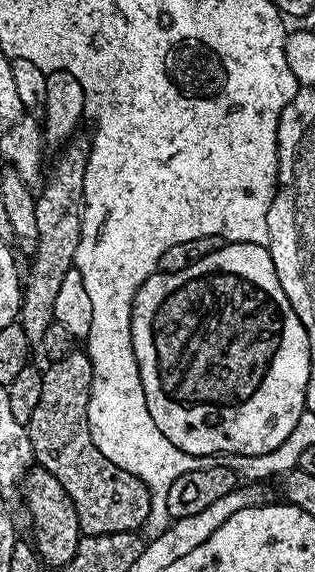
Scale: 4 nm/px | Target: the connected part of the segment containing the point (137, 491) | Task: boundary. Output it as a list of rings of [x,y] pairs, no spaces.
[[[72,349],[48,367],[51,368],[43,371],[37,410],[25,424],[34,462],[61,481],[61,489],[69,493],[77,509],[79,530],[83,535],[138,532],[151,512],[151,494],[133,473],[125,473],[125,469],[113,465],[113,461],[106,459],[93,445],[87,424],[93,381],[91,359],[86,350]]]

